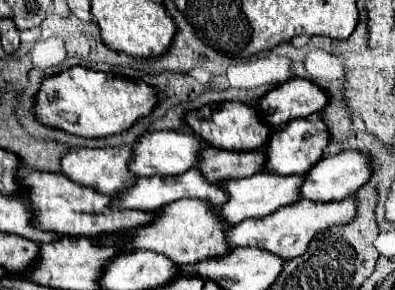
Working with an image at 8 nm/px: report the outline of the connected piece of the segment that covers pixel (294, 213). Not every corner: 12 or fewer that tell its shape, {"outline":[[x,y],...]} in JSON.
{"outline":[[352,198],[300,200],[226,230],[230,248],[252,246],[290,260],[316,232],[346,224]]}

